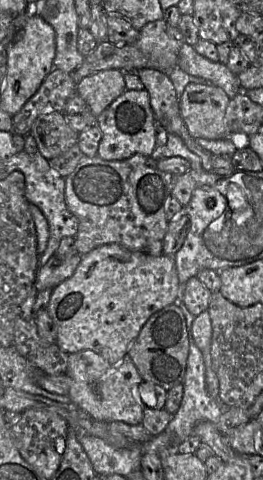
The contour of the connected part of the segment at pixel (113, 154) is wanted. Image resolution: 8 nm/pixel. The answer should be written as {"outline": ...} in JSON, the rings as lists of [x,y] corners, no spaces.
{"outline":[[[126,89],[97,117],[96,125],[102,133],[98,156],[107,161],[123,160],[134,154],[151,157],[156,147],[154,122],[155,116],[147,90]]]}

